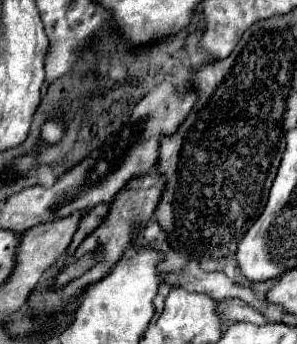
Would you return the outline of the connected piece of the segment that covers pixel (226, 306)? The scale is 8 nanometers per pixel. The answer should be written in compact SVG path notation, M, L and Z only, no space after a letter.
M227 299L227 301L223 301L221 311L227 313L227 321L245 321L245 323L253 323L253 325L269 323L265 315L261 315L259 311L255 311L251 305L247 305L241 299Z

